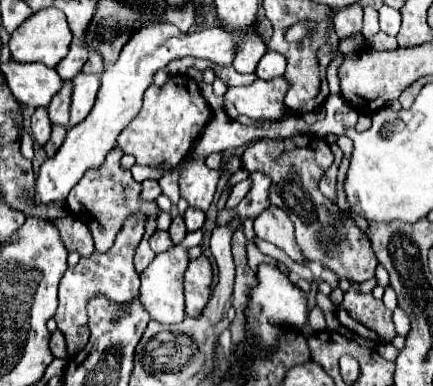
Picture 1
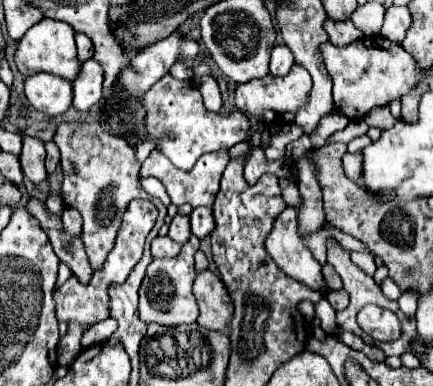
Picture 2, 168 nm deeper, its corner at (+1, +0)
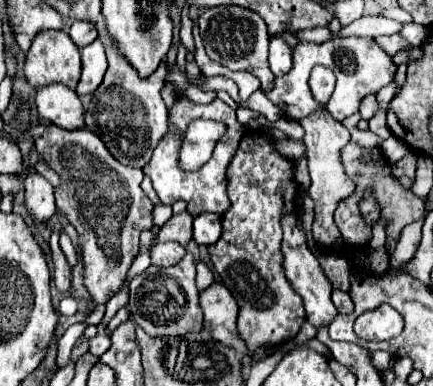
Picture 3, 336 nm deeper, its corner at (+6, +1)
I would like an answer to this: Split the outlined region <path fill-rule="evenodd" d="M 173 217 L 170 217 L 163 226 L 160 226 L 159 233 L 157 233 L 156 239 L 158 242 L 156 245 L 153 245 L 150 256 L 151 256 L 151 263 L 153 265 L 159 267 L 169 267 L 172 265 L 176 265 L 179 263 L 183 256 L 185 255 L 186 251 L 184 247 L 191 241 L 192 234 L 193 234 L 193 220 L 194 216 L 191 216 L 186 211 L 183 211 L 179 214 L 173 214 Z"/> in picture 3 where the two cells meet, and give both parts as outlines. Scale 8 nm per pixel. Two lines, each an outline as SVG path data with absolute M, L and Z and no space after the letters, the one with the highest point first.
M187 210L172 216L160 226L156 239L158 242L176 242L184 248L192 239L194 216L187 213Z
M157 242L153 245L150 256L151 263L159 267L169 267L179 263L186 251L176 242Z

